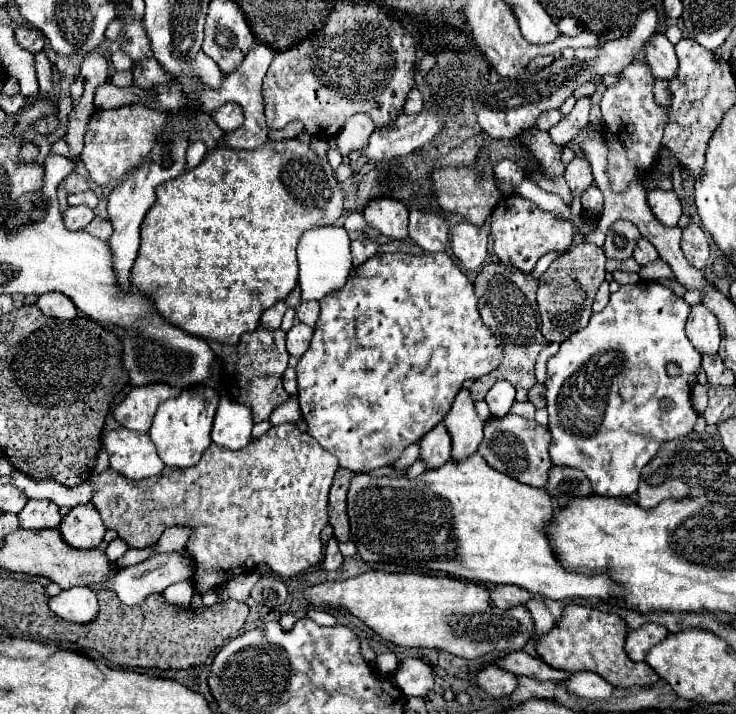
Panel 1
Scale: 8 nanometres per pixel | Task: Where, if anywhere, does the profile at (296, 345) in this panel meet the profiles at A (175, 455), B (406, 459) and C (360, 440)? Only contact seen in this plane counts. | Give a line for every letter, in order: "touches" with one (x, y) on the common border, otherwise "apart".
A: apart
B: apart
C: touches (309, 344)

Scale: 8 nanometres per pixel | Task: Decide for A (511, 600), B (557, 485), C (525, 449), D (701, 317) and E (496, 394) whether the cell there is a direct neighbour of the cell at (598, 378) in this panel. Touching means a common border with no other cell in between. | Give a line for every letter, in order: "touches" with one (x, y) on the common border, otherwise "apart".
A: apart
B: touches (579, 471)
C: touches (548, 446)
D: touches (689, 336)
E: apart

